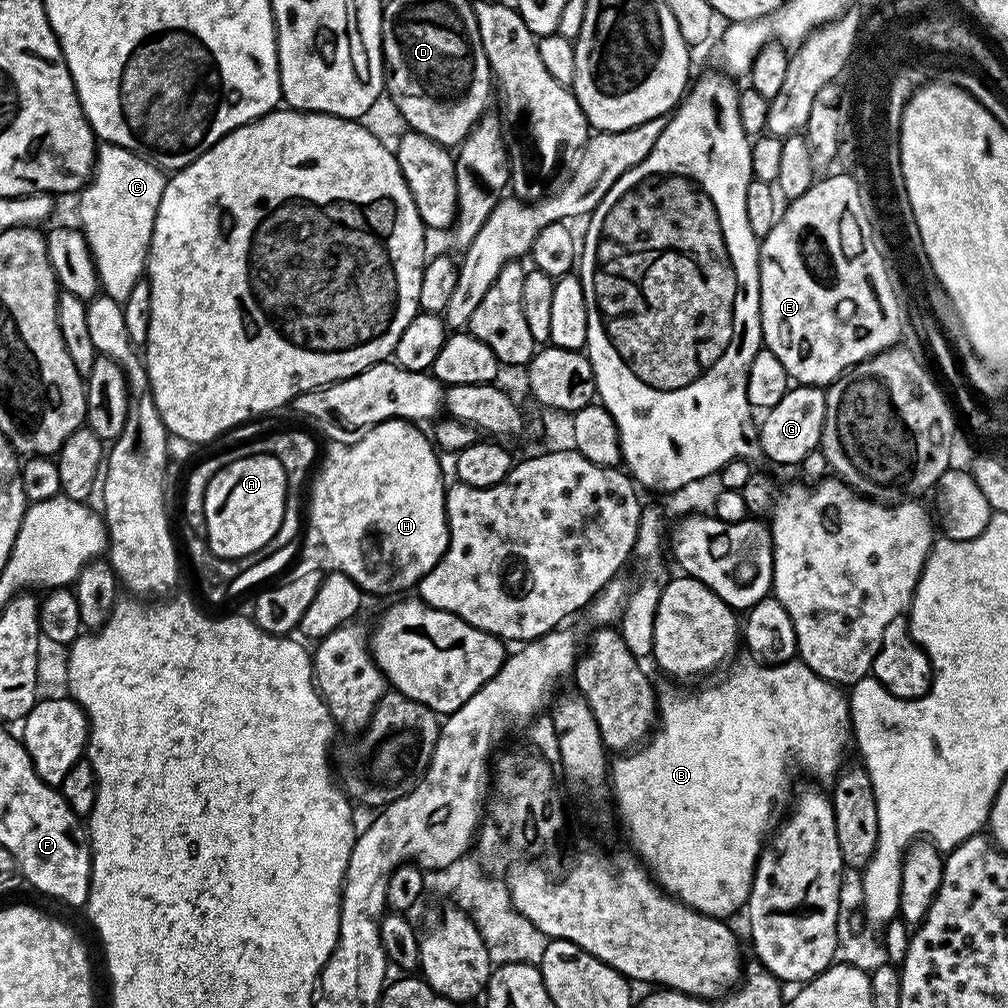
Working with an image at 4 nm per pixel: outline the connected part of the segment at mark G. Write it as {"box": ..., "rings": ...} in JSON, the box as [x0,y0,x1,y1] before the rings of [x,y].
{"box":[759,384,826,466],"rings":[[[802,384],[789,387],[788,393],[778,402],[778,406],[763,413],[764,421],[759,421],[760,451],[776,464],[799,466],[806,454],[819,449],[824,419],[826,418],[826,392],[823,387]]]}

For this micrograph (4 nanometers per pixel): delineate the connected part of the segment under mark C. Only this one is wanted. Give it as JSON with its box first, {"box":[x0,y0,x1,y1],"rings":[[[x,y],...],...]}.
{"box":[78,143,165,302],"rings":[[[101,143],[99,145],[92,175],[78,196],[80,199],[78,228],[83,232],[92,251],[103,295],[122,302],[145,275],[150,238],[154,234],[154,218],[158,214],[158,202],[162,202],[165,179],[165,173],[157,165],[139,156],[137,152],[131,152],[117,144]]]}

